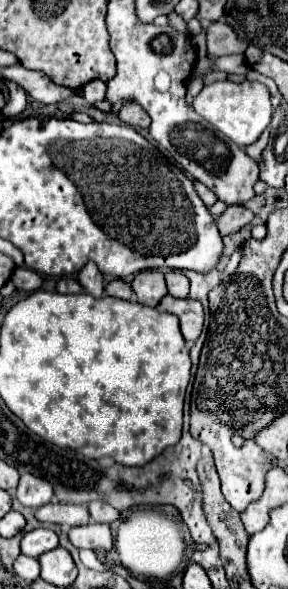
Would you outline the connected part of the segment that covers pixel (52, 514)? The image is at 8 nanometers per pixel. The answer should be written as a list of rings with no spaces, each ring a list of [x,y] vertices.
[[[48,503],[36,509],[36,517],[42,523],[58,523],[58,525],[86,525],[90,523],[90,513],[86,505],[62,505]]]

